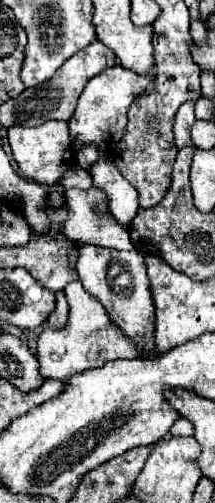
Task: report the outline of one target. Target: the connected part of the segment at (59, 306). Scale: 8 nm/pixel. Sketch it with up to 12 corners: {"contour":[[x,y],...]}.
{"contour":[[64,291],[56,293],[56,309],[48,317],[52,327],[64,327],[68,301]]}

